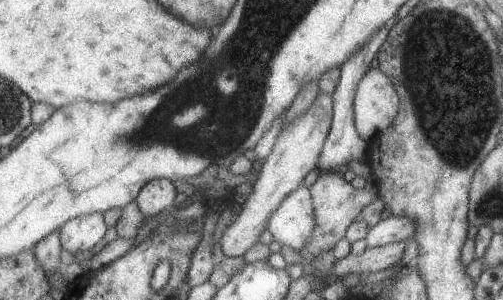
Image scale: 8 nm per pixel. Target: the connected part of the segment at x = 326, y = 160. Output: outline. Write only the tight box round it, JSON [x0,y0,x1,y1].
[317,27,388,171]

